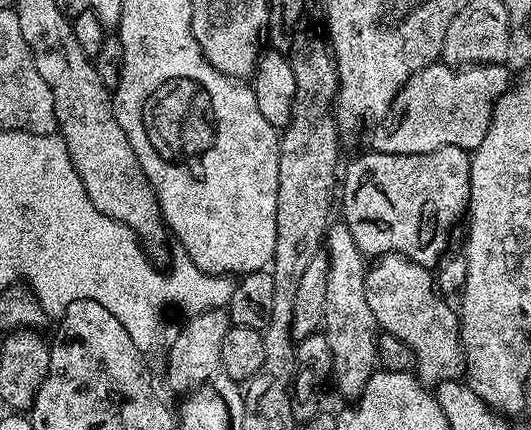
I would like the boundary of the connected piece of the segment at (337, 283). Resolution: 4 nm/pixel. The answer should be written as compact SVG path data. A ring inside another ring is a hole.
M337 219L325 232L323 252L329 258L327 267L327 307L323 332L327 343L331 343L333 368L331 381L345 397L356 399L367 387L367 379L378 368L377 365L377 333L379 326L375 315L371 315L371 306L367 304L365 290L365 274L367 258L355 247L355 239L345 226L344 220Z

